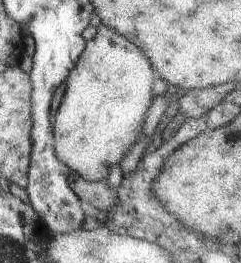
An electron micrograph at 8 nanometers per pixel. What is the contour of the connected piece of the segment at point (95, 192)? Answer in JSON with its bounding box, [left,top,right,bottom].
[68,172,118,212]

